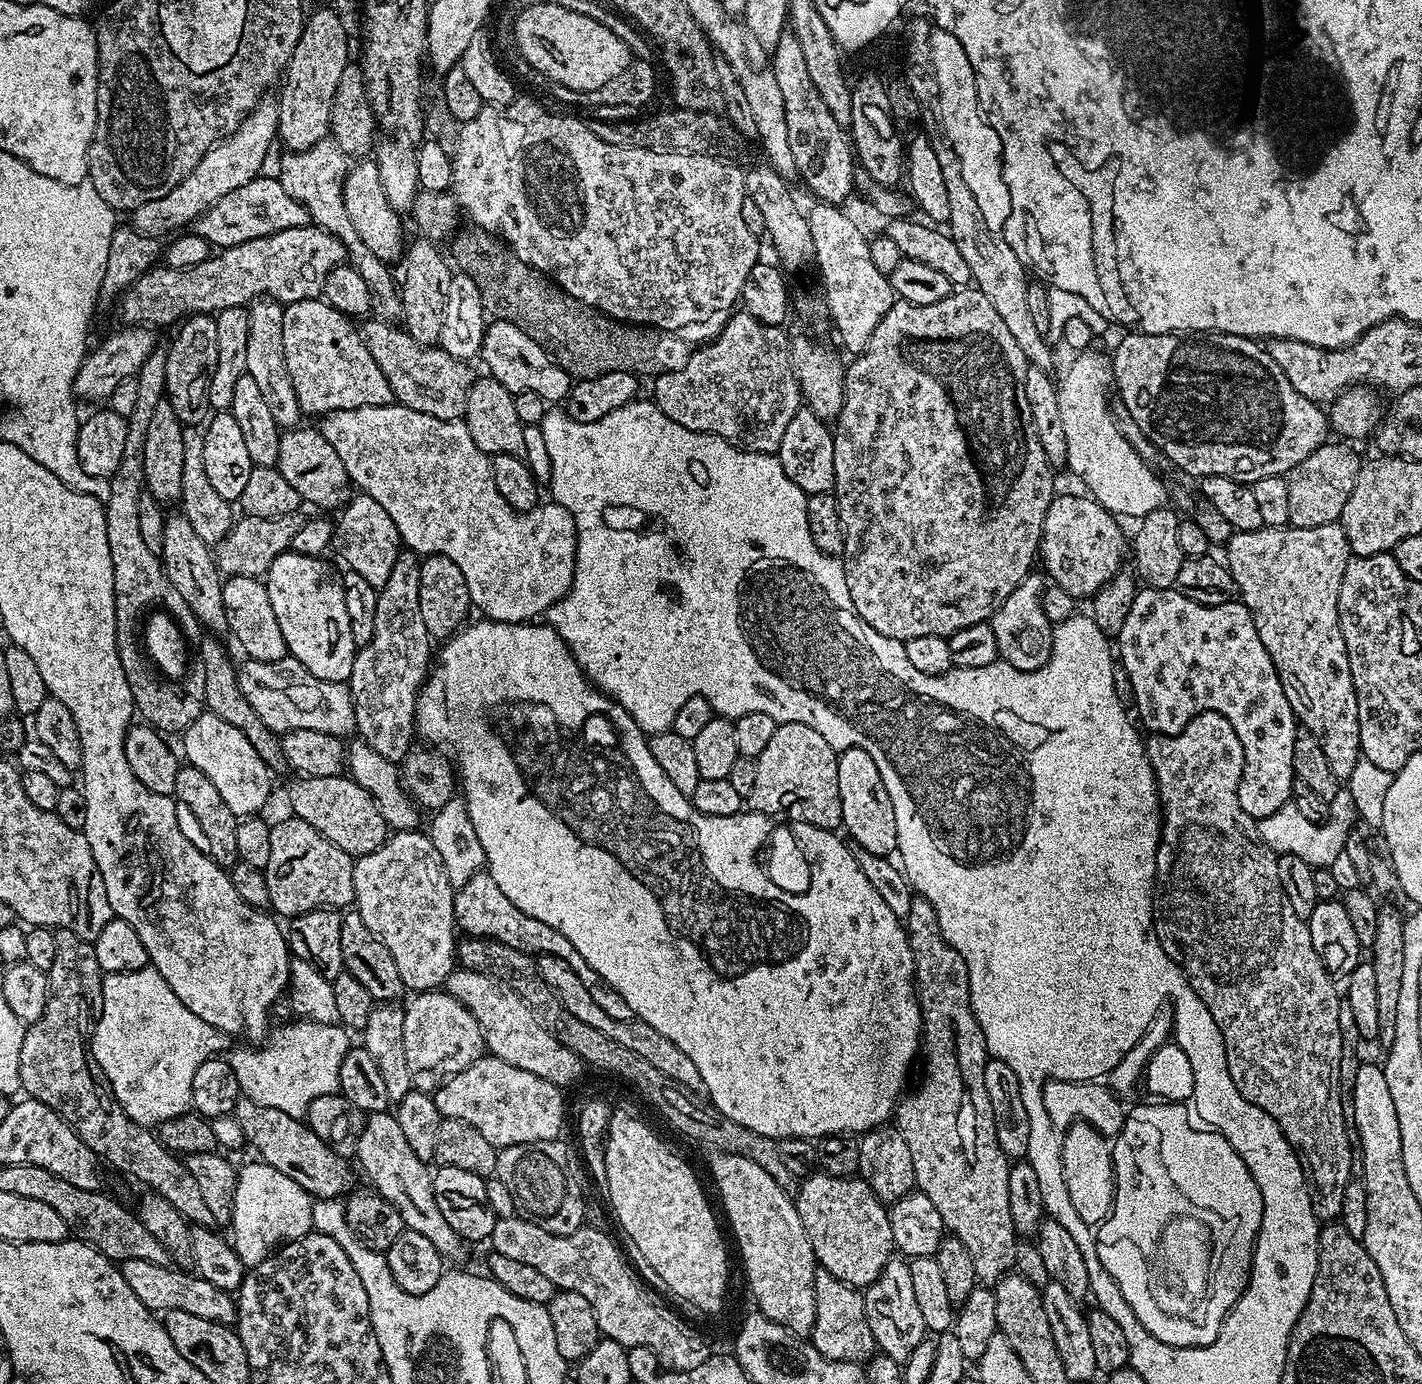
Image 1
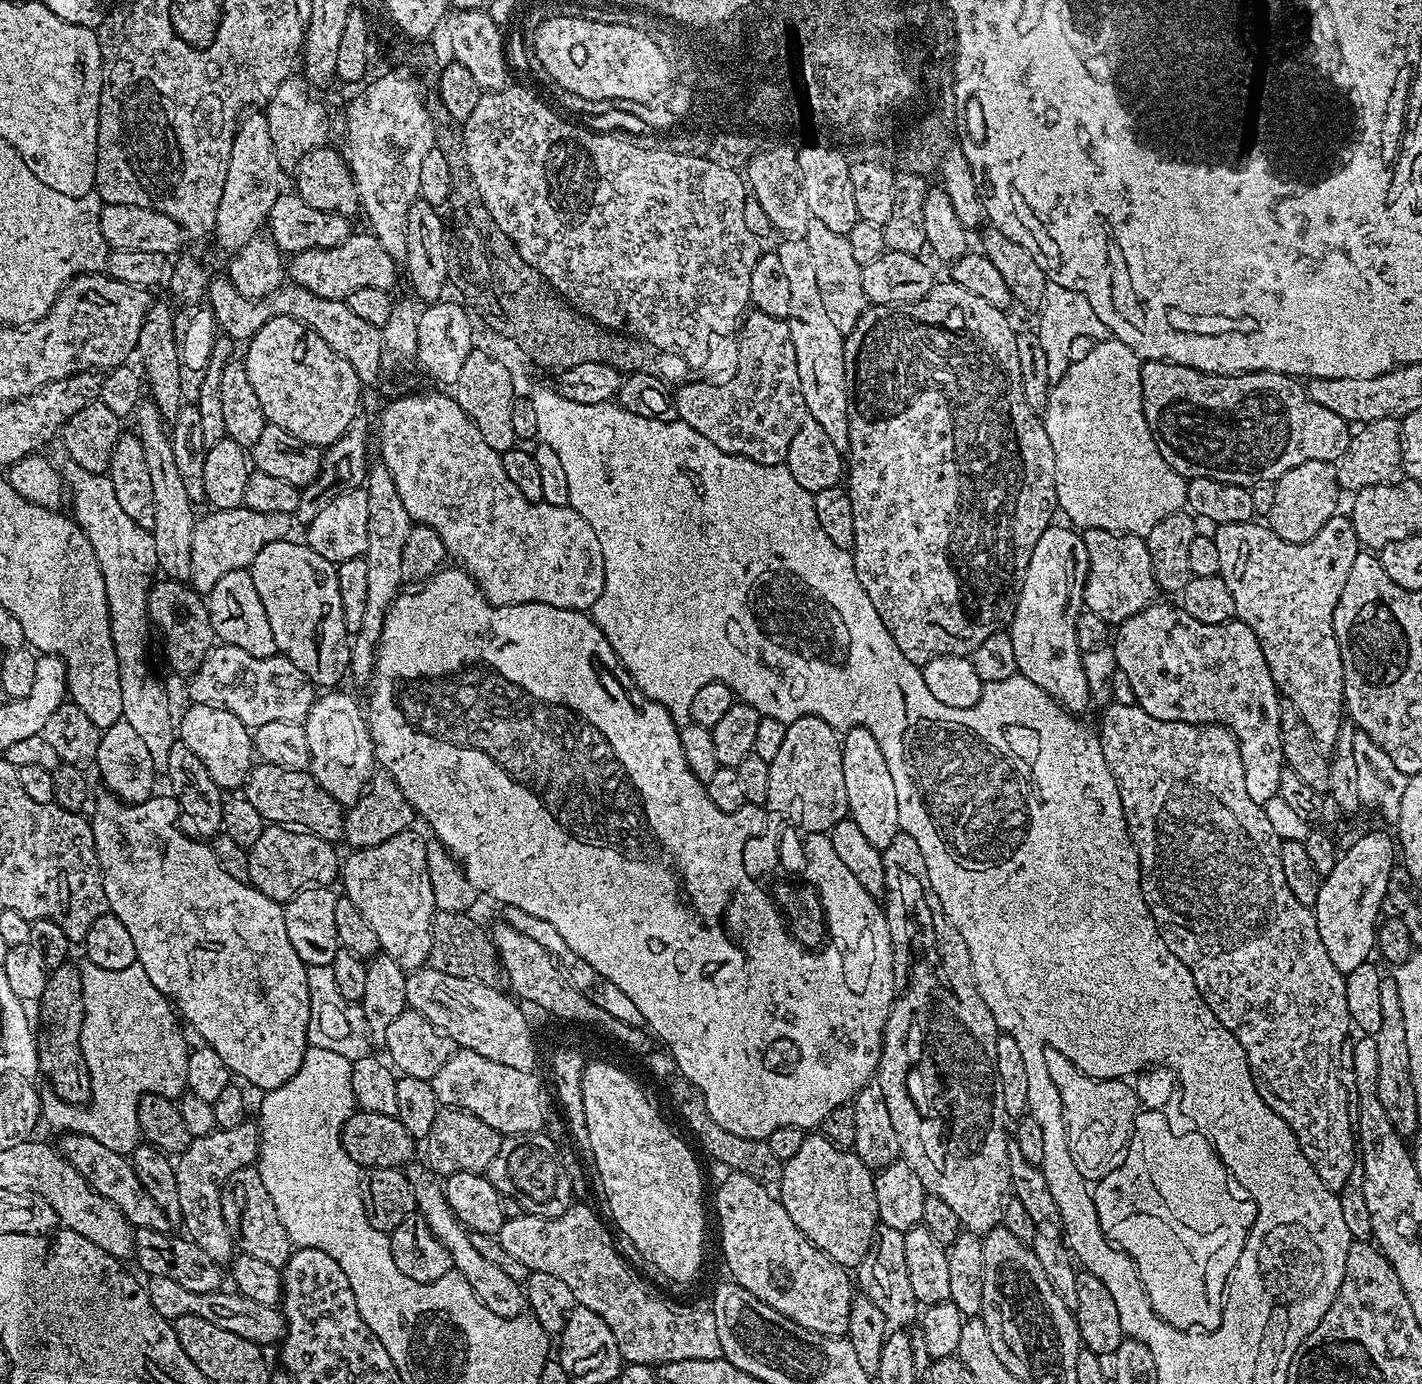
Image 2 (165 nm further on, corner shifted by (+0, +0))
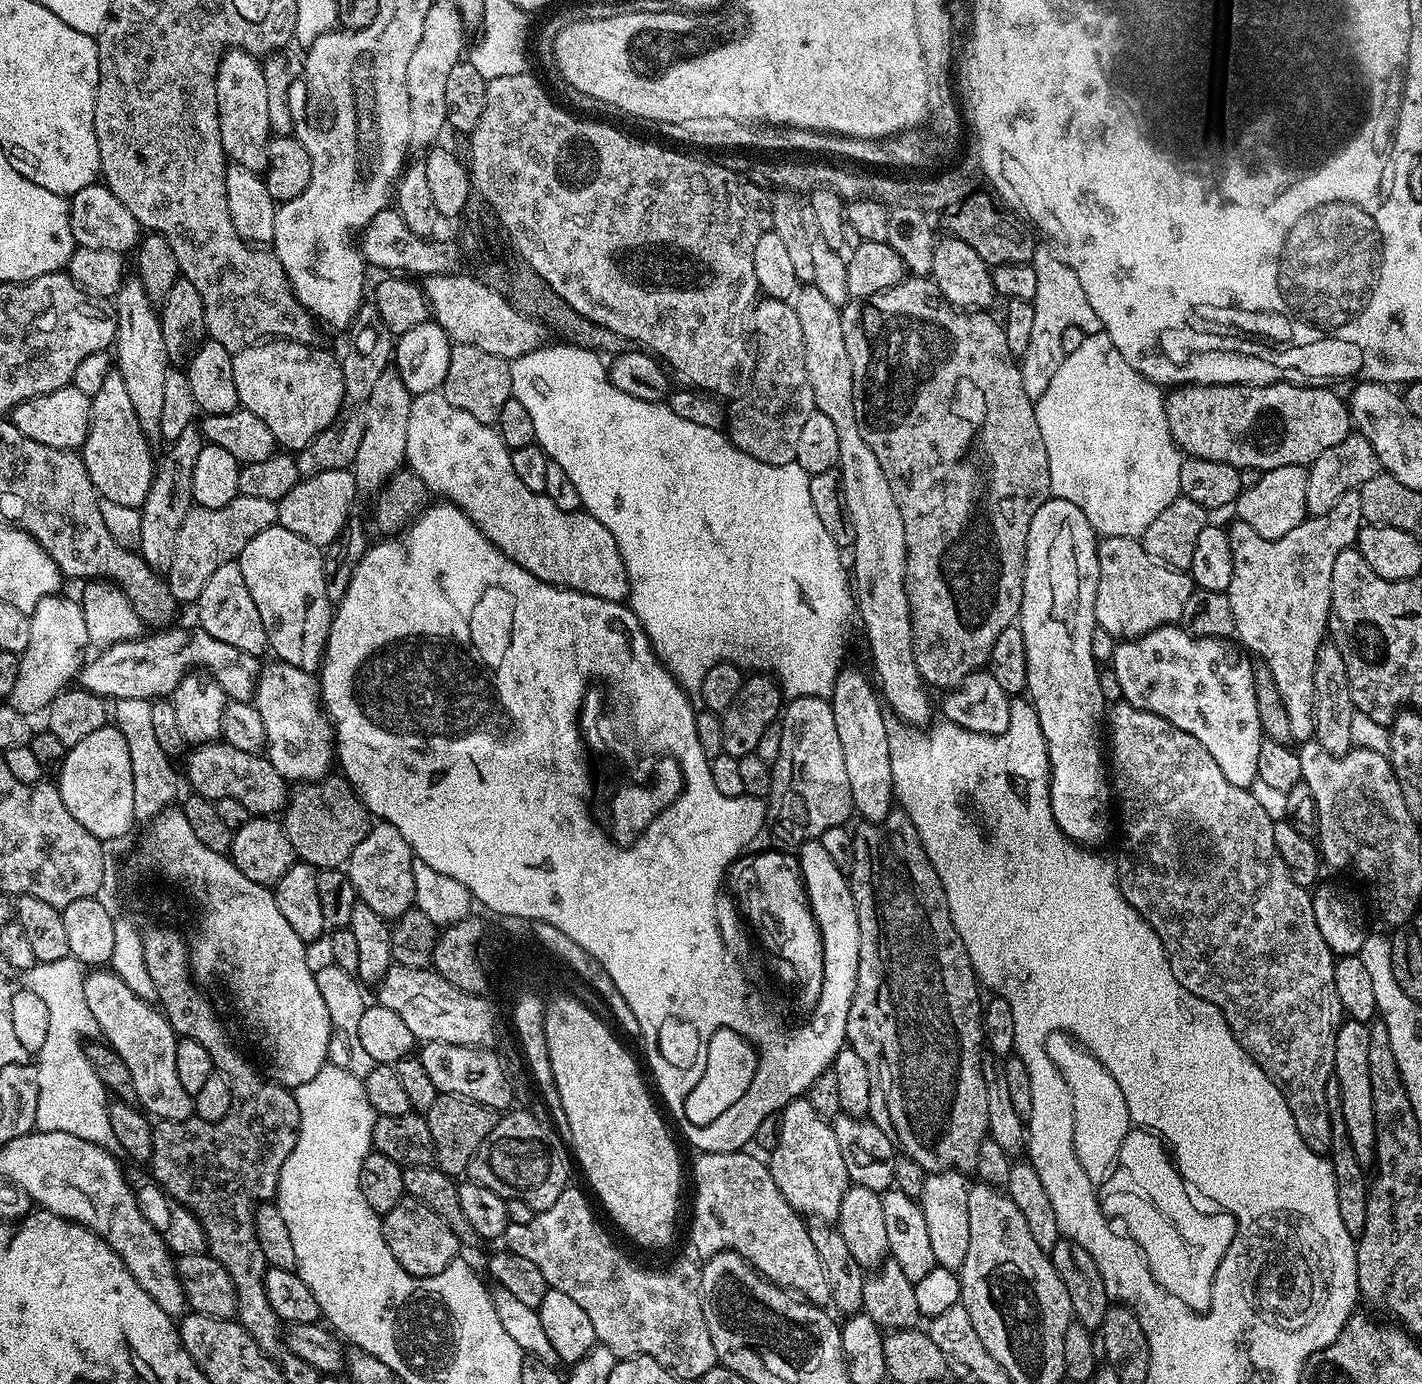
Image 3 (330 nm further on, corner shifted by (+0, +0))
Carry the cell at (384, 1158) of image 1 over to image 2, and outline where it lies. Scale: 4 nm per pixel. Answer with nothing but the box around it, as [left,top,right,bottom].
[410,1170,526,1320]

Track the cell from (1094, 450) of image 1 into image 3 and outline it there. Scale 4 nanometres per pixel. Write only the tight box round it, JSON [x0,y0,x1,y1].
[1035,334,1186,542]

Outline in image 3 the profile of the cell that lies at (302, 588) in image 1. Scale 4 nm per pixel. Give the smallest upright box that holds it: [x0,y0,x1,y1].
[239,526,329,671]

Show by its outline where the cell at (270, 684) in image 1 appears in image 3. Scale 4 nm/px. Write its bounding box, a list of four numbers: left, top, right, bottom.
[78,630,266,708]

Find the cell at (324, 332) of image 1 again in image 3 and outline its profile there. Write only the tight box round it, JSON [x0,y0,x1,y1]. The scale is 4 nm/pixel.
[235,330,348,450]

